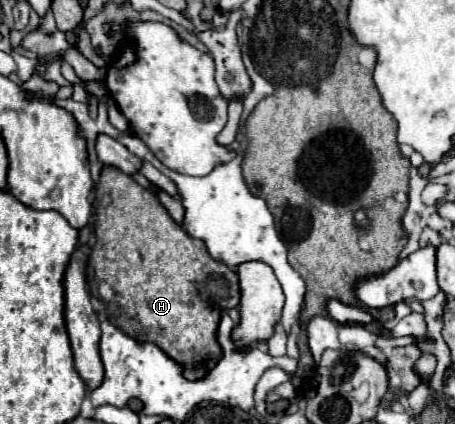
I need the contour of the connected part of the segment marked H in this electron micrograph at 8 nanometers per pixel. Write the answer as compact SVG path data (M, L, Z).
M103 167L93 207L97 211L97 243L91 251L89 273L97 283L105 281L113 285L119 305L115 307L115 315L109 317L135 341L155 343L183 367L185 379L195 381L201 375L193 367L221 353L217 341L221 311L199 295L199 285L211 273L223 273L227 275L231 293L237 293L237 273L209 257L205 243L189 237L169 217L157 195L115 167Z

